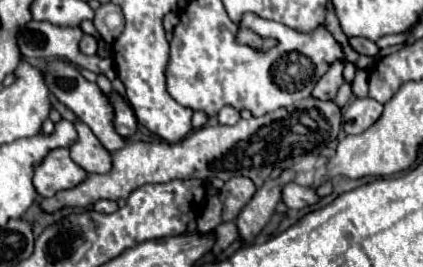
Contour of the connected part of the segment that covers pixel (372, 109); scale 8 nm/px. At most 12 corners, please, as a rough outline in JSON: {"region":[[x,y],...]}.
{"region":[[352,98],[344,112],[344,132],[360,134],[382,114],[372,98]]}

